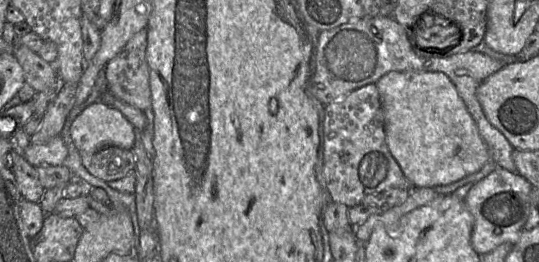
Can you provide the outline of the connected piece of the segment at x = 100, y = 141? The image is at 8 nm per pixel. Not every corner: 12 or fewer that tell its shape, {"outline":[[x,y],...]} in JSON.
{"outline":[[96,101],[70,126],[79,152],[131,150],[137,138],[118,110]]}

